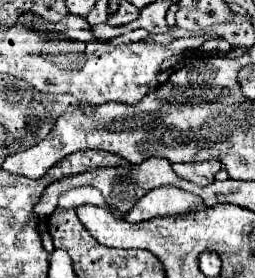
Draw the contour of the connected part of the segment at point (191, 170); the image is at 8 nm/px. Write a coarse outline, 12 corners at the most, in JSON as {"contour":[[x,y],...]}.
{"contour":[[219,160],[173,164],[177,176],[207,186],[219,172]]}

